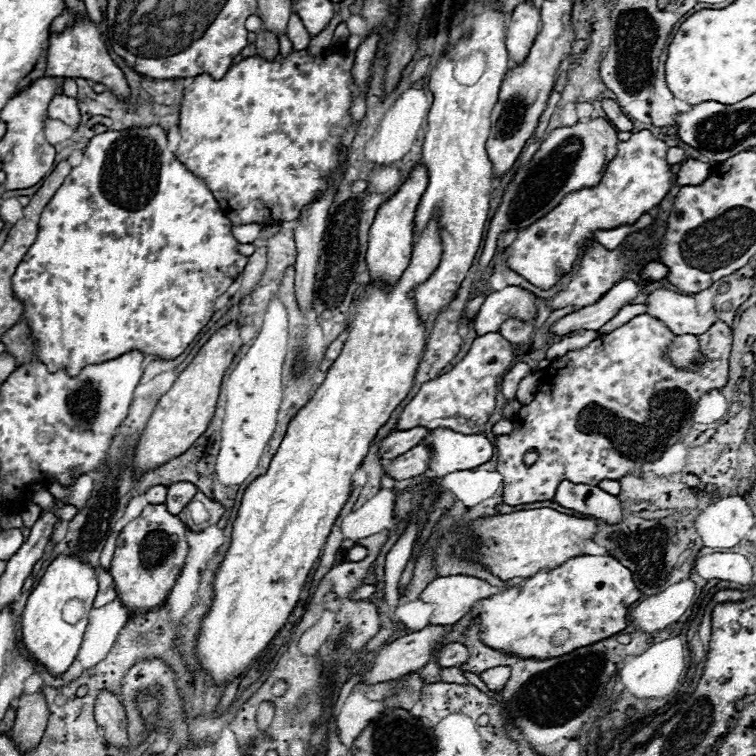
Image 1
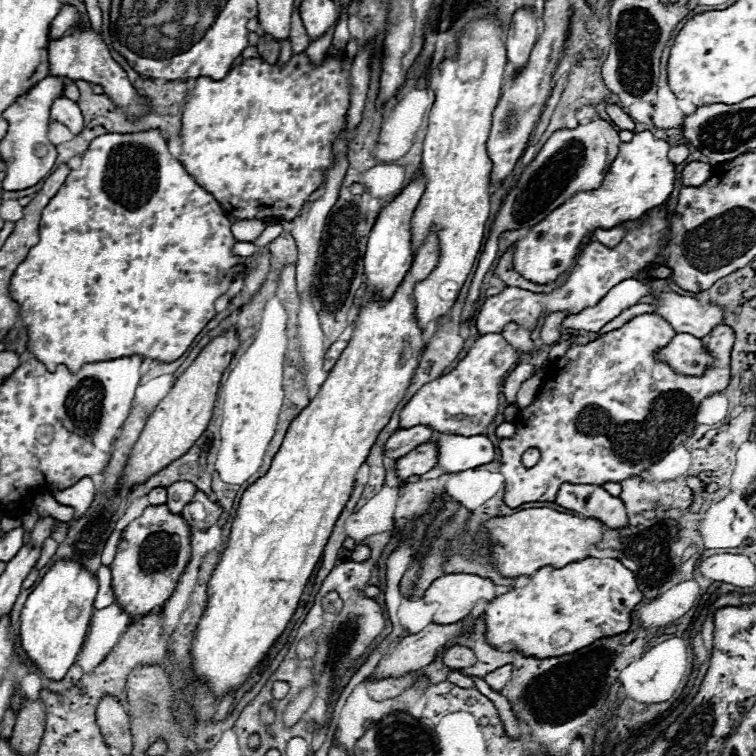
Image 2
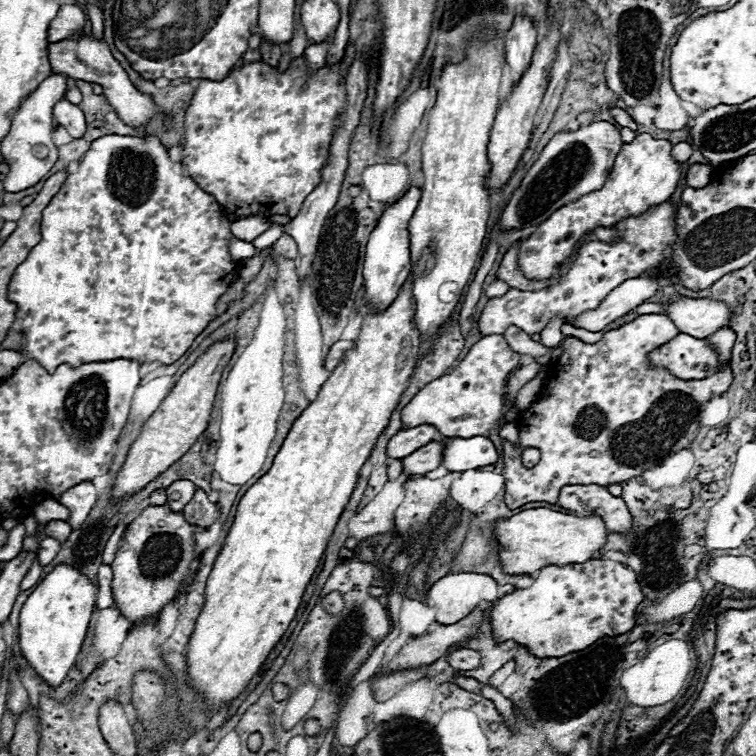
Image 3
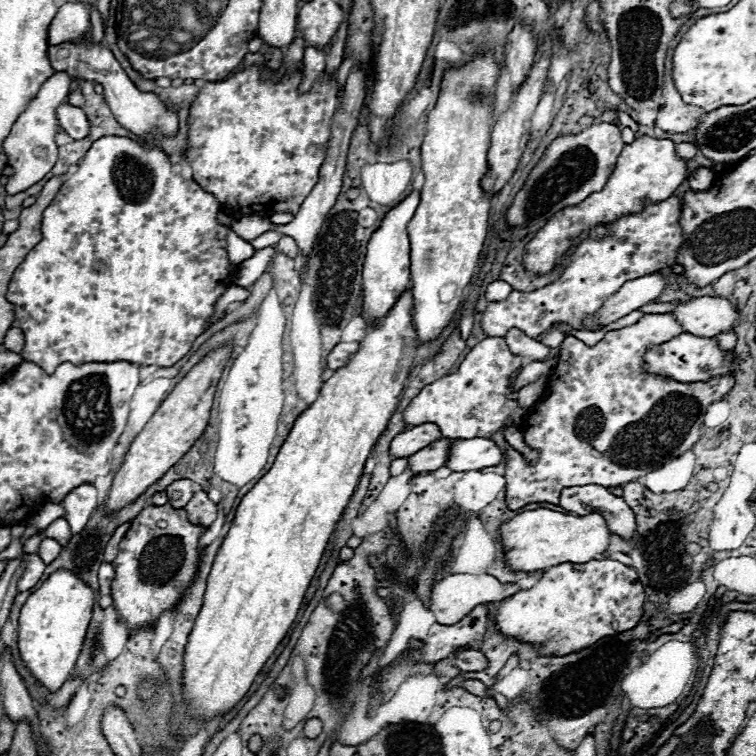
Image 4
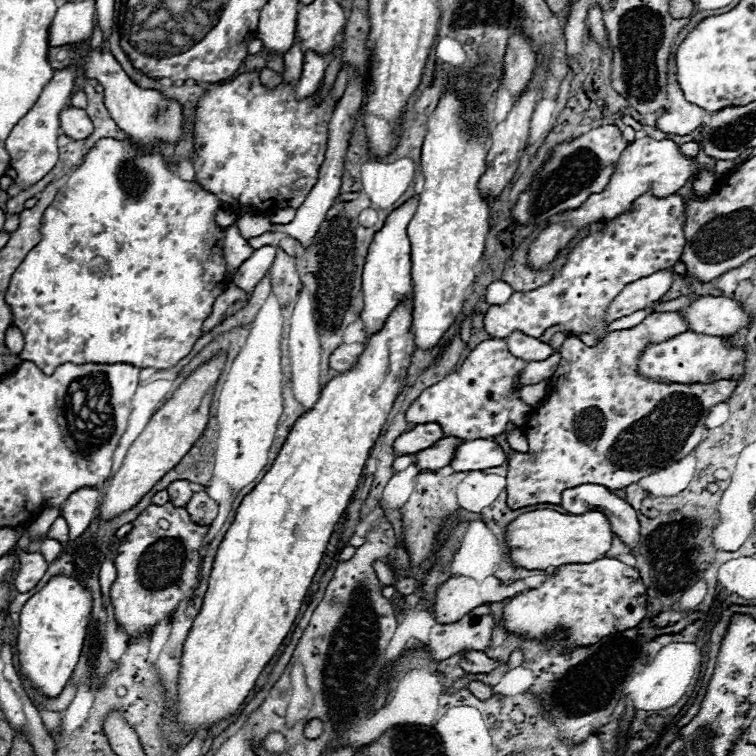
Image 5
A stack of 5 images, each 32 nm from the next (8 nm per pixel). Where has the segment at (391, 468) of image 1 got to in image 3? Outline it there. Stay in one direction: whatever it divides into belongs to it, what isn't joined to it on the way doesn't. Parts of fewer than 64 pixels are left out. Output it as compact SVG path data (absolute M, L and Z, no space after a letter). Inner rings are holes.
M430 442L402 458L402 474L422 476L438 468L440 462L442 462L442 442Z

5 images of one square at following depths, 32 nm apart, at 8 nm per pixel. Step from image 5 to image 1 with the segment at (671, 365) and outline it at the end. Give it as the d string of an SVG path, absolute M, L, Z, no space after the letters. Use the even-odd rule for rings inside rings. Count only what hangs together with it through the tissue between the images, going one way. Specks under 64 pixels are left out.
M682 334L674 338L674 344L668 352L670 360L674 360L674 364L682 366L682 368L690 368L694 362L700 360L700 352L698 352L698 340L692 334Z

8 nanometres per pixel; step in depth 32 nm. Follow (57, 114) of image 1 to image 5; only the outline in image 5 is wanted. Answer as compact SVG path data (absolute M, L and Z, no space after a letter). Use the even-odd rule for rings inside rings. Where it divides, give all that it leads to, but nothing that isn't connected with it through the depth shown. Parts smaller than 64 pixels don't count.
M72 106L62 108L60 128L62 128L62 132L66 132L74 140L84 140L94 130L94 126L92 126L90 118L86 116L86 112L80 110L80 108L72 108Z

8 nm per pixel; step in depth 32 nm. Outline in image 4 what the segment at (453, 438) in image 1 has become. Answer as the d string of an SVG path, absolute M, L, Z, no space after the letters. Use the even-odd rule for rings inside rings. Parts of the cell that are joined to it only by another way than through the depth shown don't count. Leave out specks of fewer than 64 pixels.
M456 438L450 444L446 466L452 472L482 470L502 462L502 450L490 438Z

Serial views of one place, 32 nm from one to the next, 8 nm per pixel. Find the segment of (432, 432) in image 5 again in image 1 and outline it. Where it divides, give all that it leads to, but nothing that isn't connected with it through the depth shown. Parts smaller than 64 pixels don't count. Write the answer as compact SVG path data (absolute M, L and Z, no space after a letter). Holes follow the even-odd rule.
M422 426L412 428L412 430L394 430L380 442L378 456L382 460L392 460L394 456L400 456L402 452L408 452L410 448L420 444L422 438L426 436L426 432L428 430L422 428Z

